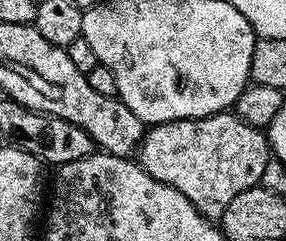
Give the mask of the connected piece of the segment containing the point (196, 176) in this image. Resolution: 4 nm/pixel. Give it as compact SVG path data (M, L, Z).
M229 110L213 116L198 116L196 120L172 120L166 124L152 125L142 138L139 149L139 163L145 172L151 174L151 178L179 190L179 194L191 201L206 218L220 218L223 210L231 206L231 198L235 198L235 194L258 187L270 158L268 135L262 129L243 122Z

